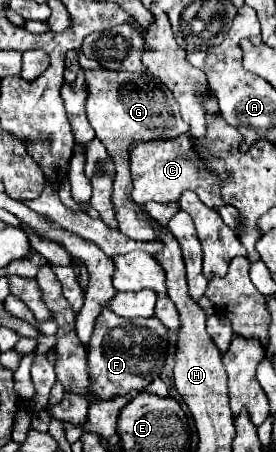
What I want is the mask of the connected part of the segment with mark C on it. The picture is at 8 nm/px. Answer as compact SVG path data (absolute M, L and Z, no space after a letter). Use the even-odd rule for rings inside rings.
M180 135L178 139L168 141L150 141L150 143L134 143L130 149L130 167L134 177L132 199L138 205L148 201L156 203L172 203L178 201L182 191L194 191L200 201L208 207L224 205L220 197L220 179L216 173L208 171L206 161L194 149L194 139L190 135Z

